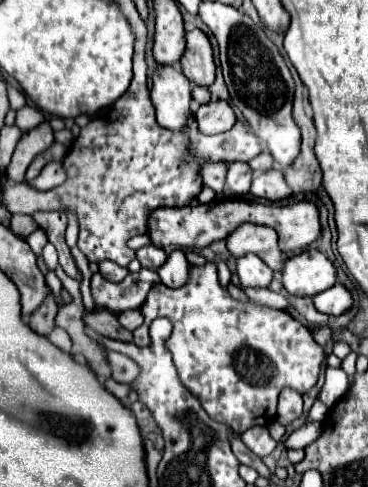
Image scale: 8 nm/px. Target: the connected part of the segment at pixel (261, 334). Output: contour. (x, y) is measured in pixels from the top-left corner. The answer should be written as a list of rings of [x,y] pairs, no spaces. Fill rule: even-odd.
[[[207,263],[203,267],[191,267],[191,277],[187,285],[179,289],[169,289],[163,283],[155,285],[149,291],[145,303],[141,305],[141,313],[145,321],[139,329],[133,331],[135,345],[139,347],[151,345],[149,323],[155,317],[167,317],[173,323],[173,333],[165,341],[165,345],[173,353],[173,361],[181,381],[201,401],[203,409],[211,419],[229,425],[237,435],[255,425],[273,423],[279,391],[283,387],[291,387],[299,393],[307,393],[317,383],[319,369],[325,359],[325,349],[311,337],[311,331],[307,331],[307,327],[301,321],[293,319],[287,311],[271,309],[265,305],[261,307],[253,301],[243,303],[233,299],[227,293],[227,289],[219,285],[215,263]],[[279,341],[289,341],[289,343],[287,347],[279,347]]]

